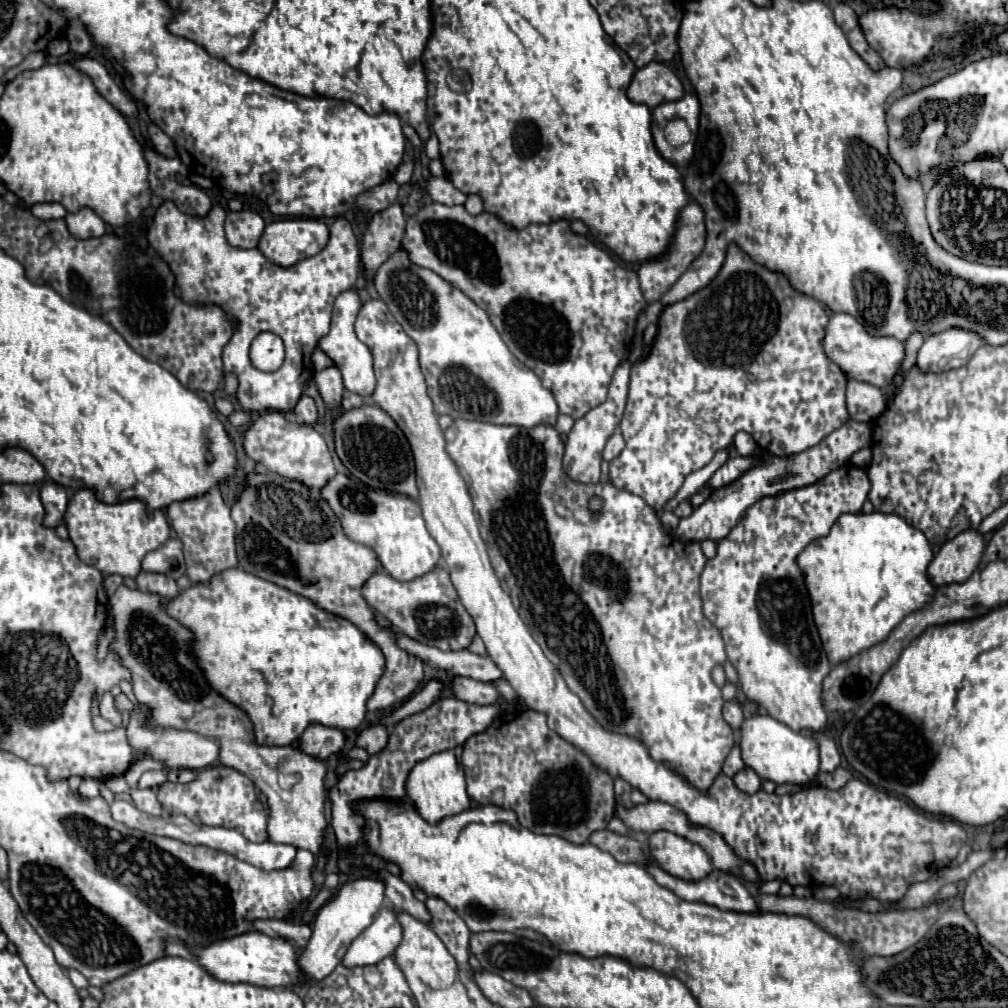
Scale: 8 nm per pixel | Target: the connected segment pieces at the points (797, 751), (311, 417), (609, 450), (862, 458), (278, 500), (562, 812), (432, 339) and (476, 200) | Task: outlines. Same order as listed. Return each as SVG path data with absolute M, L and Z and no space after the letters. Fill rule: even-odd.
M750 716L740 726L740 752L746 766L756 770L764 780L776 784L810 784L818 772L818 742L814 738L792 732L786 724L772 716Z
M302 396L296 404L296 408L288 414L288 418L292 422L300 422L300 424L314 424L316 422L316 412L312 410L312 398Z
M616 430L610 438L608 438L608 442L606 442L606 446L604 446L604 460L612 460L612 458L616 458L616 454L620 454L620 450L624 448L624 438L622 438L622 434Z
M862 448L862 450L858 450L858 452L852 456L852 464L858 466L858 468L866 468L870 460L872 460L870 448Z
M274 472L252 474L248 478L244 492L240 494L240 500L232 506L232 520L236 522L236 552L238 552L238 566L242 570L246 570L258 578L264 578L272 584L278 584L298 596L304 596L310 602L314 602L318 608L322 608L334 616L350 620L370 642L374 642L382 650L382 654L386 658L386 668L384 668L382 678L376 684L374 694L368 698L366 708L370 712L390 710L414 694L414 690L420 686L420 682L424 678L422 660L418 656L408 654L406 650L402 650L398 646L398 632L392 626L382 626L376 620L376 610L362 596L364 584L376 572L382 570L382 564L370 546L352 542L344 534L340 520L336 518L336 514L332 512L328 502L320 496L320 492L308 488L302 482L282 478Z
M514 710L502 712L488 730L474 734L464 742L462 766L468 782L468 796L480 806L500 806L512 810L518 816L518 822L532 830L534 834L552 834L560 836L572 844L586 844L590 834L608 826L614 816L616 800L612 782L614 778L594 766L594 762L574 744L560 738L554 730L548 728L544 714L536 710Z
M404 250L392 254L378 268L374 286L396 322L416 342L420 368L438 414L522 428L554 426L558 404L552 392L542 386L542 380L532 370L516 360L488 314L468 296L448 286L432 270L410 264Z
M470 194L464 206L470 214L482 214L484 212L484 200L478 194Z

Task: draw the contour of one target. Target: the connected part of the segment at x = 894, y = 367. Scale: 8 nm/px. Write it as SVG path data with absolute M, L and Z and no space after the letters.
M832 314L826 326L826 334L822 340L824 354L840 366L840 370L848 378L856 378L878 388L886 388L892 376L898 372L900 362L904 358L904 342L896 342L896 338L872 338L850 314Z

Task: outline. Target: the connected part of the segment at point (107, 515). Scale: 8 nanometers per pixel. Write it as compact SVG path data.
M78 490L70 498L64 522L70 534L70 542L76 546L78 558L86 564L96 566L102 574L120 574L134 578L142 570L144 556L160 548L170 538L170 526L160 510L148 518L142 502L130 500L122 504L104 504L92 496L92 490Z

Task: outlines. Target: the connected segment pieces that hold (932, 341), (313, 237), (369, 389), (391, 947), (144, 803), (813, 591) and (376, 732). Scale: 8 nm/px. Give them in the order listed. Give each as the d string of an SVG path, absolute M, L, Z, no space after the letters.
M946 330L942 334L928 336L918 350L916 366L920 372L944 372L948 368L960 368L982 346L976 334L966 330Z
M286 218L264 228L258 248L270 262L292 266L298 260L318 254L328 244L328 238L330 230L322 220Z
M346 290L342 292L336 302L334 302L334 312L332 312L332 326L330 332L326 336L320 338L320 350L326 352L332 362L336 362L340 366L340 372L344 376L344 386L350 392L356 392L364 398L370 398L374 388L376 388L376 376L374 376L374 358L370 348L358 340L356 332L354 332L354 322L356 322L356 314L360 310L362 302L356 294L356 290Z
M394 906L380 910L372 926L368 926L368 930L364 930L364 934L352 942L342 964L348 968L368 966L392 956L402 942L402 926L398 922L398 914L400 912Z
M136 788L136 790L130 790L130 796L132 796L138 810L142 810L142 812L146 812L150 816L162 816L164 808L162 808L162 804L158 800L156 790L152 790L152 788L144 788L144 790Z
M882 512L842 514L828 536L810 542L798 554L796 564L804 572L814 624L832 664L840 664L876 642L882 642L906 614L920 610L920 606L930 602L934 586L926 576L926 568L932 558L932 548L920 530L906 524L904 518L896 514Z
M376 724L376 726L370 726L370 728L366 728L364 732L360 732L356 744L358 744L360 748L364 748L364 750L372 756L372 754L382 752L382 750L388 746L388 736L390 736L388 730L386 730L384 726Z

